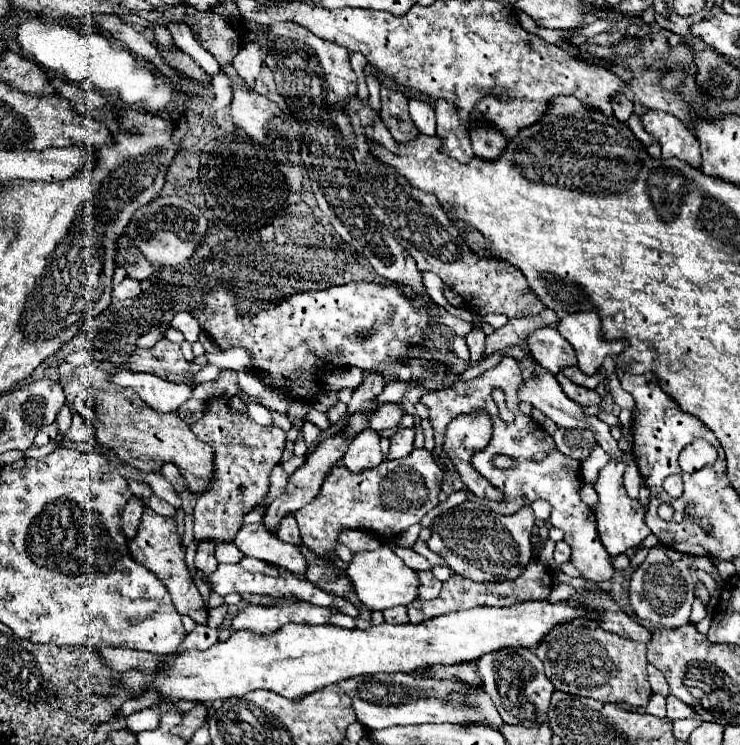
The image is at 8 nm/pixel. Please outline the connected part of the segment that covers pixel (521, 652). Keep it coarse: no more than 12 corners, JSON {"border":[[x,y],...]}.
{"border":[[530,648],[478,660],[506,724],[546,720],[554,686]]}

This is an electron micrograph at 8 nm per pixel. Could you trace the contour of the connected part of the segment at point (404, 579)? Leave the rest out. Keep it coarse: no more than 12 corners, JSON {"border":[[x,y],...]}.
{"border":[[388,546],[348,564],[358,600],[372,610],[416,600],[416,572]]}

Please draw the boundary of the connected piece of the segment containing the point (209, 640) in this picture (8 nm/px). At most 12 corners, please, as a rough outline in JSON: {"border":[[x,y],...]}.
{"border":[[198,624],[178,650],[208,650],[218,630]]}

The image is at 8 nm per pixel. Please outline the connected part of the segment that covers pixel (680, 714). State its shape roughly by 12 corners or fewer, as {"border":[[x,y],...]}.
{"border":[[668,696],[666,716],[670,720],[690,718],[694,708]]}

